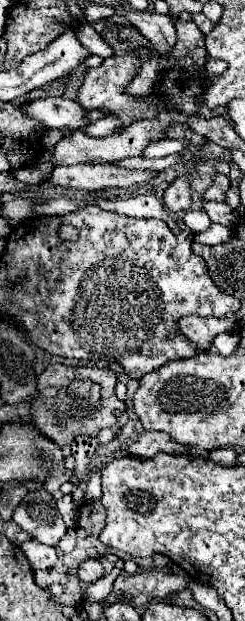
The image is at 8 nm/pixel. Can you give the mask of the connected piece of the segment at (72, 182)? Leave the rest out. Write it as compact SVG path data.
M77 164L55 166L49 182L53 186L77 188L77 190L105 190L105 188L129 188L155 178L155 170L127 170L115 164Z

